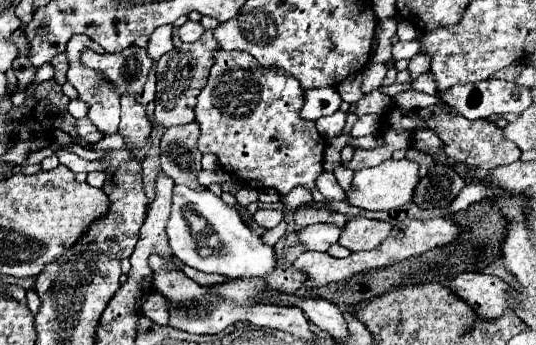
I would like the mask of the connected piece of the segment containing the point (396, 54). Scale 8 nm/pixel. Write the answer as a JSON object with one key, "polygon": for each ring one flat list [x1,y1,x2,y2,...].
{"polygon":[[413,40,413,42,395,42,393,44,393,60,409,60,419,50,421,50,421,46,419,46,417,40]]}

